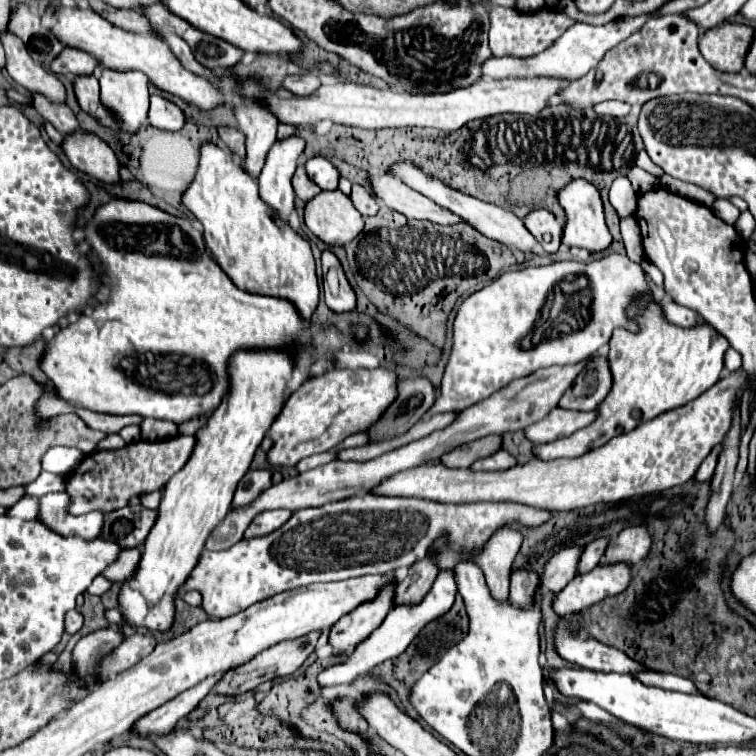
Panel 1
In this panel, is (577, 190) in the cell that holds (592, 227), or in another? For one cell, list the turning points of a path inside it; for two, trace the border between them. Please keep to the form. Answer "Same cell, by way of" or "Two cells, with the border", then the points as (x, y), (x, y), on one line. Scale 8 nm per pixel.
Same cell, by way of (580, 208)

